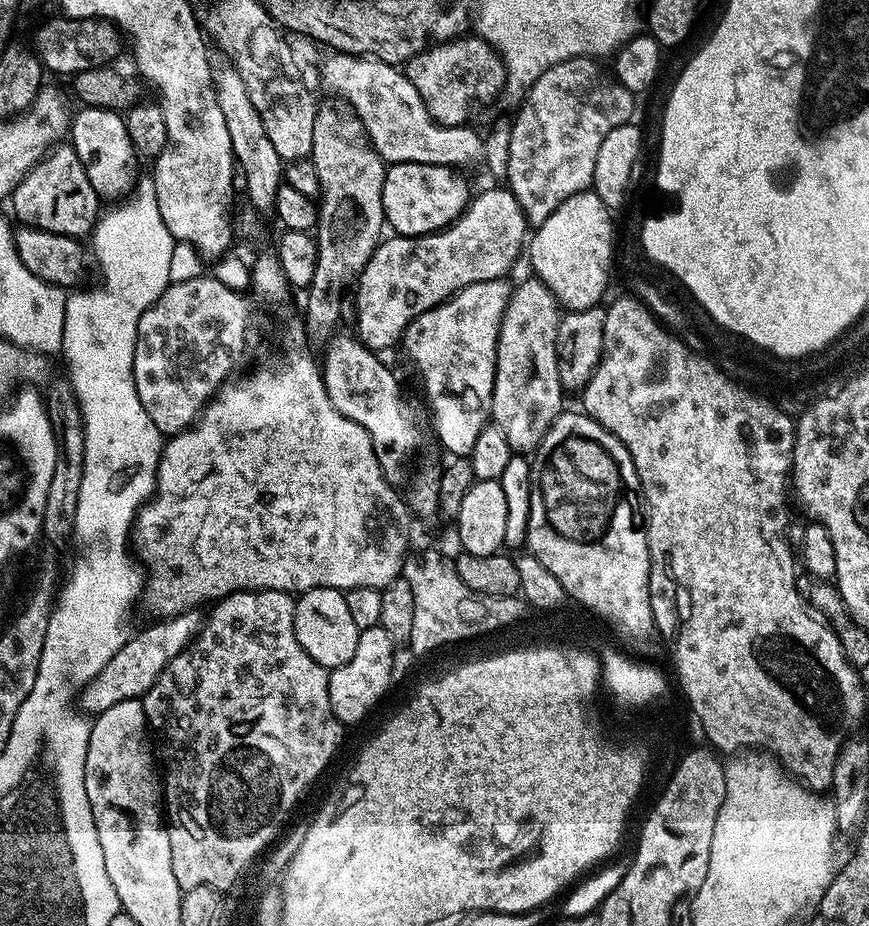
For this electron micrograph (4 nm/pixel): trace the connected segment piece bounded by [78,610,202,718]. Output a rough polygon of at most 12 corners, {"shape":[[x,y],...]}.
{"shape":[[196,610],[135,633],[78,697],[95,718],[143,697],[196,639]]}

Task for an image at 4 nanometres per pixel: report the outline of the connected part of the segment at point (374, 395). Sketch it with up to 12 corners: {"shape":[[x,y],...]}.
{"shape":[[352,334],[323,349],[330,402],[399,486],[420,428],[381,357]]}

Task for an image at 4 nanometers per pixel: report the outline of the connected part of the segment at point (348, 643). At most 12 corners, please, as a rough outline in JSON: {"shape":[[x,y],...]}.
{"shape":[[339,588],[295,597],[294,634],[329,670],[354,658],[360,628]]}

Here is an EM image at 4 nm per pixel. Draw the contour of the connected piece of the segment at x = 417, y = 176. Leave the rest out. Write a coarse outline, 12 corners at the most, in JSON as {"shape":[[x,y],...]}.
{"shape":[[394,164],[382,206],[398,236],[428,236],[468,207],[459,171]]}

